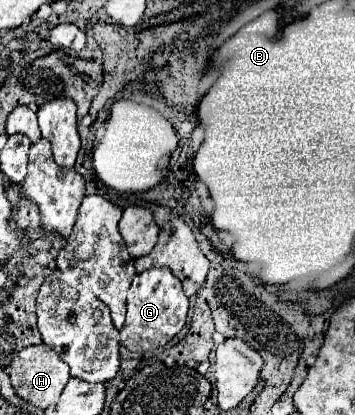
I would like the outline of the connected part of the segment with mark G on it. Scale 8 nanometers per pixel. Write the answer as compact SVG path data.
M151 268L133 276L127 292L127 318L119 330L119 342L131 352L147 352L165 346L185 326L189 298L183 294L179 278L169 268Z

